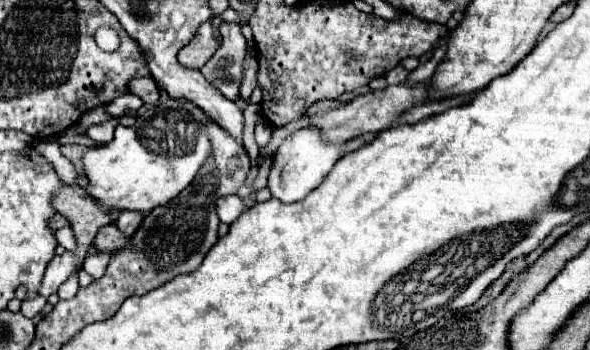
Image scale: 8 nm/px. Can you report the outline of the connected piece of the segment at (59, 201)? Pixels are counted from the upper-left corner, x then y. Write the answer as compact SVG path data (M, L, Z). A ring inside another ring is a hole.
M64 186L54 198L54 208L72 222L72 230L78 238L76 254L80 258L86 258L98 228L112 224L110 212L102 210L100 202L96 202L96 198L90 198L90 194L82 196L80 186Z

